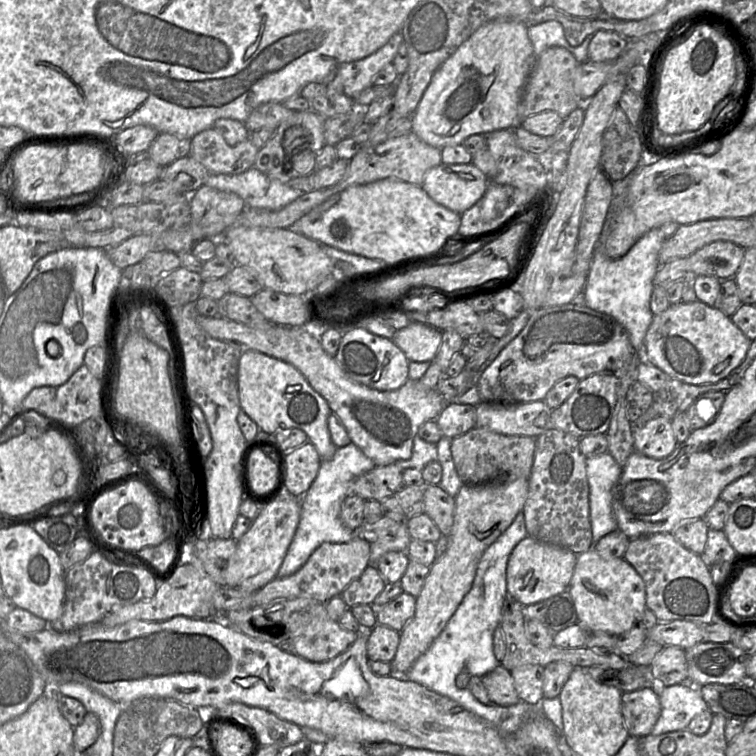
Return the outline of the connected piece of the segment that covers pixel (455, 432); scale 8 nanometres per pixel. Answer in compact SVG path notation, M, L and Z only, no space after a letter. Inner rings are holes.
M449 401L435 421L444 437L455 438L476 427L476 406Z

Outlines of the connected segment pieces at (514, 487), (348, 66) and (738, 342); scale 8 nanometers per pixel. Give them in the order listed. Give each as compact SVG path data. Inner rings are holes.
M528 478L464 484L455 497L454 522L445 552L430 567L416 598L413 618L400 632L397 652L390 662L391 675L405 677L416 660L440 635L465 595L470 591L484 551L512 524L523 510L529 488Z
M397 32L371 55L340 64L338 70L343 83L343 94L355 98L361 91L372 86L374 76L385 65L392 64L402 42L403 36L401 32Z
M700 301L680 302L654 315L644 341L645 361L687 384L717 383L744 361L751 343L723 311Z

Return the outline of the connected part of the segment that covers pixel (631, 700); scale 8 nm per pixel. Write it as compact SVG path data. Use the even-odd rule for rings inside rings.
M644 687L623 693L621 701L621 711L629 735L649 735L661 714L659 696L654 689Z

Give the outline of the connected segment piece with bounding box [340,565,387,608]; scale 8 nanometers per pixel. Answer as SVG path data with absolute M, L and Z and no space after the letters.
M368 565L361 576L352 581L341 593L348 608L356 605L372 605L387 582L375 565Z

